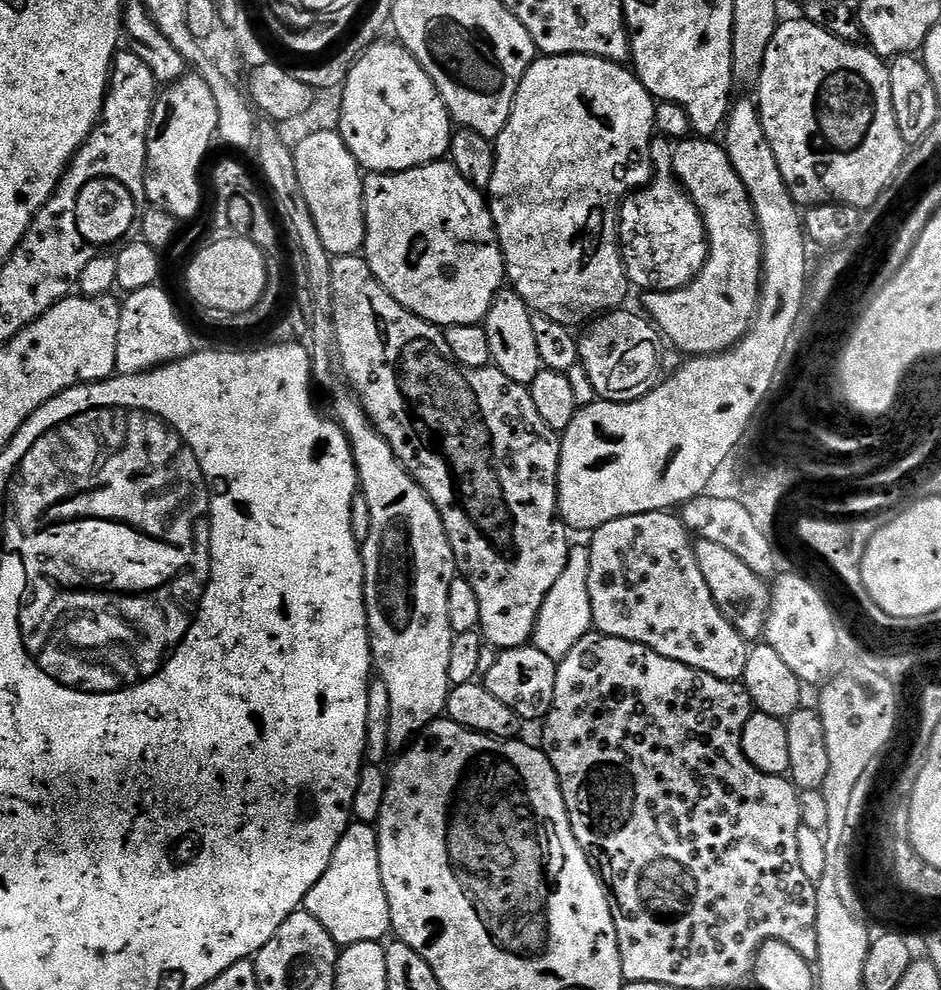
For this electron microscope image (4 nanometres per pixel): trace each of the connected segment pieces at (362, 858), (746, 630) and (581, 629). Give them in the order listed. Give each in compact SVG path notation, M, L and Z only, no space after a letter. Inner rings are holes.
M349 823L330 858L330 866L326 866L326 874L314 882L304 899L303 911L322 922L326 934L334 938L337 946L383 941L384 935L392 932L390 902L382 886L376 834L377 829L371 824Z
M697 539L694 544L696 561L706 578L706 586L710 586L710 594L714 594L714 602L718 602L718 610L749 642L756 642L763 637L764 627L768 621L768 613L772 607L770 584L765 577L754 574L742 558L737 558L731 550L718 546L715 542Z
M576 546L569 547L568 561L566 562L566 570L562 570L562 574L558 578L558 582L554 582L554 587L550 589L550 594L546 594L545 602L542 602L542 610L538 614L538 622L536 629L532 631L532 640L534 646L546 654L554 661L561 661L570 654L570 650L574 650L574 646L578 646L578 642L585 636L587 632L593 631L592 611L590 610L590 590L588 583L590 582L590 554L587 547Z

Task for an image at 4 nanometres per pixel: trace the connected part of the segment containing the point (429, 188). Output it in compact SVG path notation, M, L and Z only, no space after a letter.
M447 159L405 172L378 172L364 176L362 255L381 286L403 308L441 330L483 322L494 298L506 284L504 255L485 193L470 186L470 182L466 182Z

